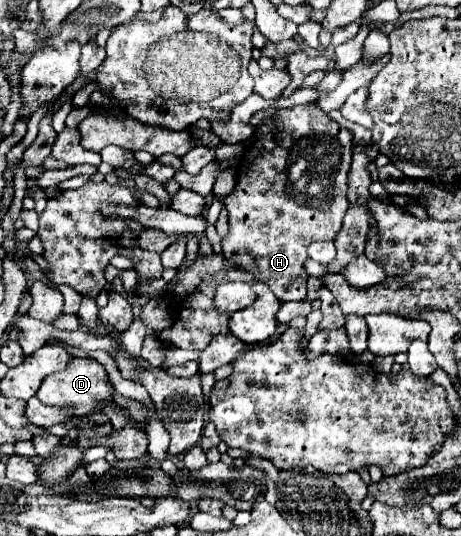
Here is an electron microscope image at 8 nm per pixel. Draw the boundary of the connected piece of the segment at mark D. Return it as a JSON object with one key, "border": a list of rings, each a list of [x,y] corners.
{"border":[[[75,357],[65,371],[53,373],[53,375],[43,379],[43,383],[41,383],[39,391],[37,391],[37,399],[41,403],[45,403],[45,405],[57,405],[57,407],[75,405],[75,415],[83,417],[83,415],[89,415],[89,413],[97,411],[95,403],[113,401],[113,393],[115,393],[113,383],[111,383],[105,367],[99,361]]]}

